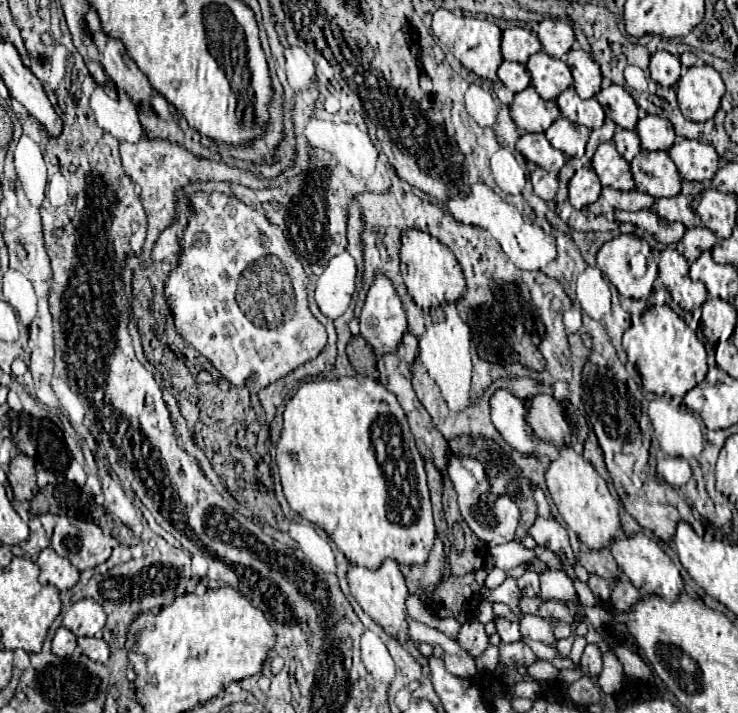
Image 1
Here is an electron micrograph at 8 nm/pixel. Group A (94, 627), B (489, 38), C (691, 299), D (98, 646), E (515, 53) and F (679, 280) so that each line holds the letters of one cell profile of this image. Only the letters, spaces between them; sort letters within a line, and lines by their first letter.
A
B
C F
D
E

